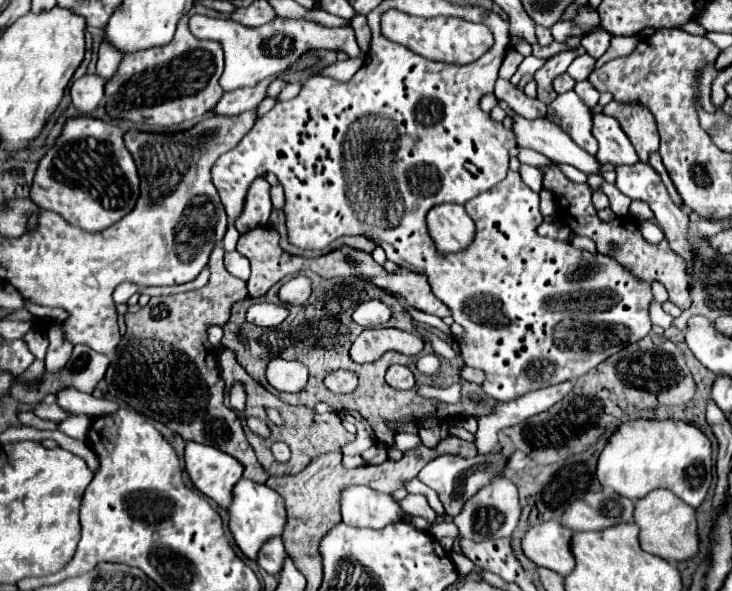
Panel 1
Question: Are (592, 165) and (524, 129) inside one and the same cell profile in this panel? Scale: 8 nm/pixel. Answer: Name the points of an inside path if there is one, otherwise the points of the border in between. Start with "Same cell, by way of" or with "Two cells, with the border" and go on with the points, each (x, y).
Same cell, by way of (554, 141)

